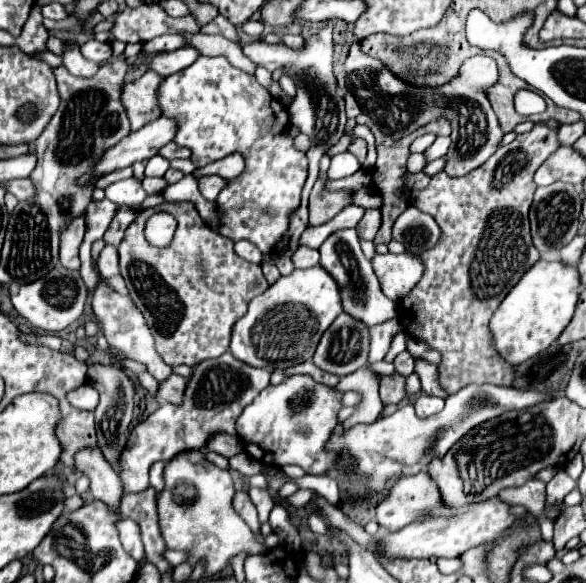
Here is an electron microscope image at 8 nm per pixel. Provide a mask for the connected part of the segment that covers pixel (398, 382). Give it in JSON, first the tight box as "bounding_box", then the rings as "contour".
{"bounding_box":[379,374,405,406],"contour":[[[401,374],[383,376],[381,386],[379,386],[379,396],[385,406],[399,404],[405,398],[405,378]]]}

